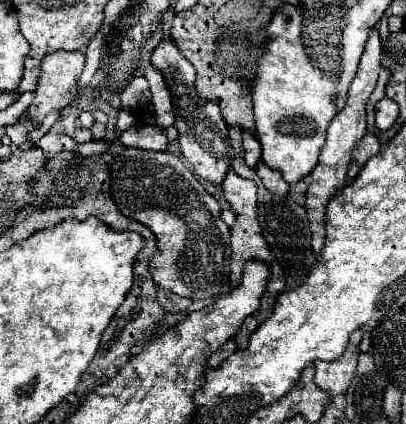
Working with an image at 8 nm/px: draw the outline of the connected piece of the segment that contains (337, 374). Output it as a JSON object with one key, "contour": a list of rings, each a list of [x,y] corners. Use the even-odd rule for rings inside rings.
{"contour":[[[354,331],[350,335],[348,347],[344,351],[344,355],[340,355],[336,361],[316,361],[316,375],[314,381],[320,389],[328,391],[330,397],[336,395],[344,395],[344,391],[348,389],[348,383],[352,381],[352,375],[356,373],[356,363],[358,363],[358,355],[360,355],[360,339],[362,339],[362,331]]]}

